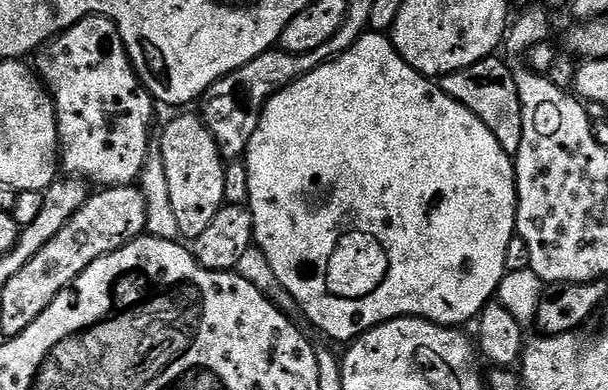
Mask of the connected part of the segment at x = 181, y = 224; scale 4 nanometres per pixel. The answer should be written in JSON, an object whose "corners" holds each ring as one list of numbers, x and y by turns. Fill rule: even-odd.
{"corners":[[182,111,166,125,162,133,161,169,168,179,168,199,172,203,172,215,176,215,176,227,183,238,199,237,207,229,208,223,216,219,226,200,224,195,224,175,226,165,210,129,201,116]]}

